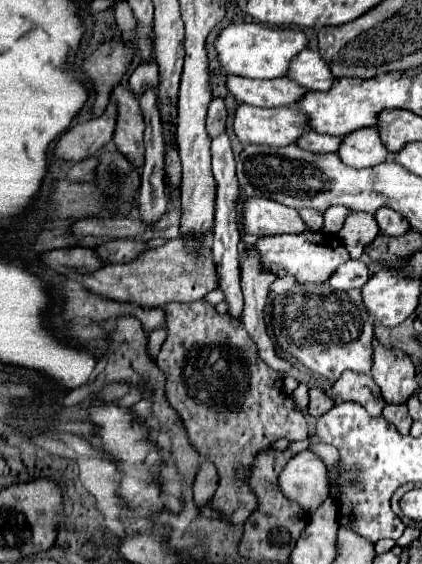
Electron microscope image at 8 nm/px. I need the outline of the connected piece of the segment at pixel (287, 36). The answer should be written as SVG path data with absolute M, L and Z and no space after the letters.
M230 23L214 39L214 49L226 73L250 79L273 79L286 76L290 59L306 47L306 41L308 39L300 29L278 29L260 23Z

